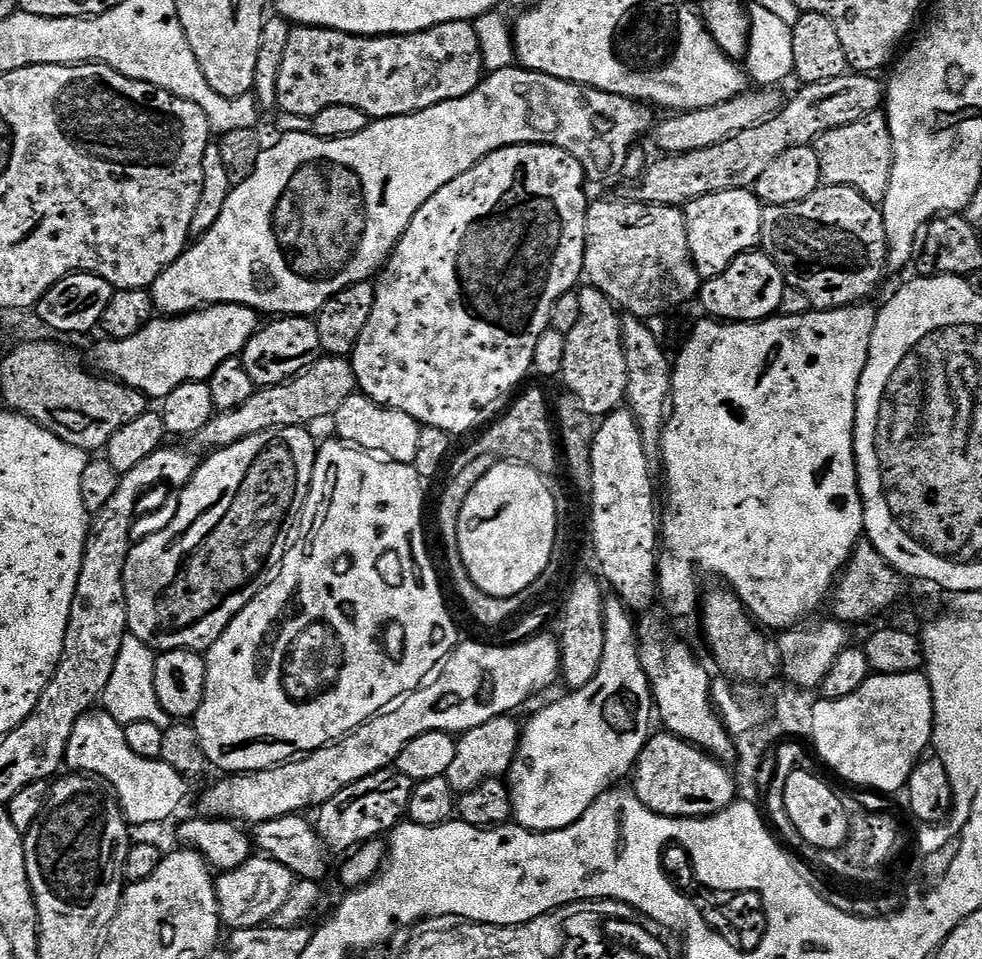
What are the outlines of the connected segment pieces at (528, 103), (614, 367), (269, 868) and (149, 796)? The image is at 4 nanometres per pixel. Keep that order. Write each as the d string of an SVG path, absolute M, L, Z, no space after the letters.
M513 66L503 68L497 72L488 72L481 79L480 84L470 94L466 94L457 100L447 100L438 106L430 106L421 112L415 112L409 116L395 116L385 120L372 120L362 134L354 134L350 138L338 138L337 140L323 140L312 135L311 131L288 132L273 148L265 147L257 159L252 173L233 187L231 194L226 198L226 206L222 206L222 214L218 214L218 222L210 226L205 236L199 237L191 246L185 248L183 254L172 263L165 272L160 275L151 286L152 306L157 313L165 317L183 316L185 312L194 312L209 304L245 304L255 312L267 314L276 312L277 317L303 316L312 318L320 311L320 307L330 298L334 298L342 290L346 290L355 284L363 284L371 281L379 273L380 269L388 262L396 243L402 238L402 234L410 226L414 214L418 214L420 207L442 186L450 183L455 176L461 176L466 170L470 170L479 160L485 160L491 152L499 148L509 148L515 144L549 144L555 148L566 150L570 158L574 158L584 167L585 177L600 176L617 167L618 161L627 155L630 148L637 143L640 135L647 133L649 109L643 103L635 100L627 100L625 96L599 92L597 88L591 88L585 84L575 84L569 80L559 80L553 76L547 76L541 72L530 72L527 68Z
M584 286L579 289L580 313L574 328L566 334L565 354L560 376L567 391L593 418L603 418L625 403L628 394L626 358L620 345L621 313L611 300L598 289Z
M256 854L240 868L220 872L214 883L221 925L225 929L235 930L267 925L272 915L282 908L282 902L286 902L294 877L289 868L282 866L278 861L269 860L263 854Z
M92 708L79 716L71 731L65 765L71 771L104 781L131 825L158 824L174 815L188 794L189 781L162 759L142 758L126 743L123 725L104 709Z

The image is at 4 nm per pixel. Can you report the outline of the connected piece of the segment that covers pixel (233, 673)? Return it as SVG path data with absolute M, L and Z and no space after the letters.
M339 438L331 439L317 447L314 474L308 487L308 496L304 500L308 504L308 512L303 512L304 532L300 532L300 544L292 548L292 556L288 556L284 572L259 599L254 598L245 603L244 609L232 619L227 630L212 643L206 653L208 681L204 701L194 717L194 727L209 765L213 769L221 768L224 774L273 768L276 764L293 759L297 754L307 754L333 740L341 740L359 724L365 724L378 710L382 710L386 702L417 687L429 675L428 664L432 670L439 669L458 643L456 624L448 613L448 604L444 601L436 568L424 545L424 492L420 489L420 475L410 464L394 464L362 448L354 448Z

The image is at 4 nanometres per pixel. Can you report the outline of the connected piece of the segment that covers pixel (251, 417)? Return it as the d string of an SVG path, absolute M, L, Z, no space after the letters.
M324 354L291 380L257 387L252 396L242 402L242 406L216 412L212 420L206 422L206 426L202 426L202 430L196 433L194 440L207 450L219 450L271 428L312 426L315 420L335 417L338 406L342 406L342 402L346 402L346 398L353 396L356 391L356 375L351 363L343 356Z

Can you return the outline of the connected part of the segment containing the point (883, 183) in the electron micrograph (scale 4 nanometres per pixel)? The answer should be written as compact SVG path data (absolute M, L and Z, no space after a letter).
M883 111L869 112L854 122L826 130L814 141L814 147L820 163L820 175L827 183L850 186L861 192L867 200L883 201L892 173L892 140L888 136L888 118Z

